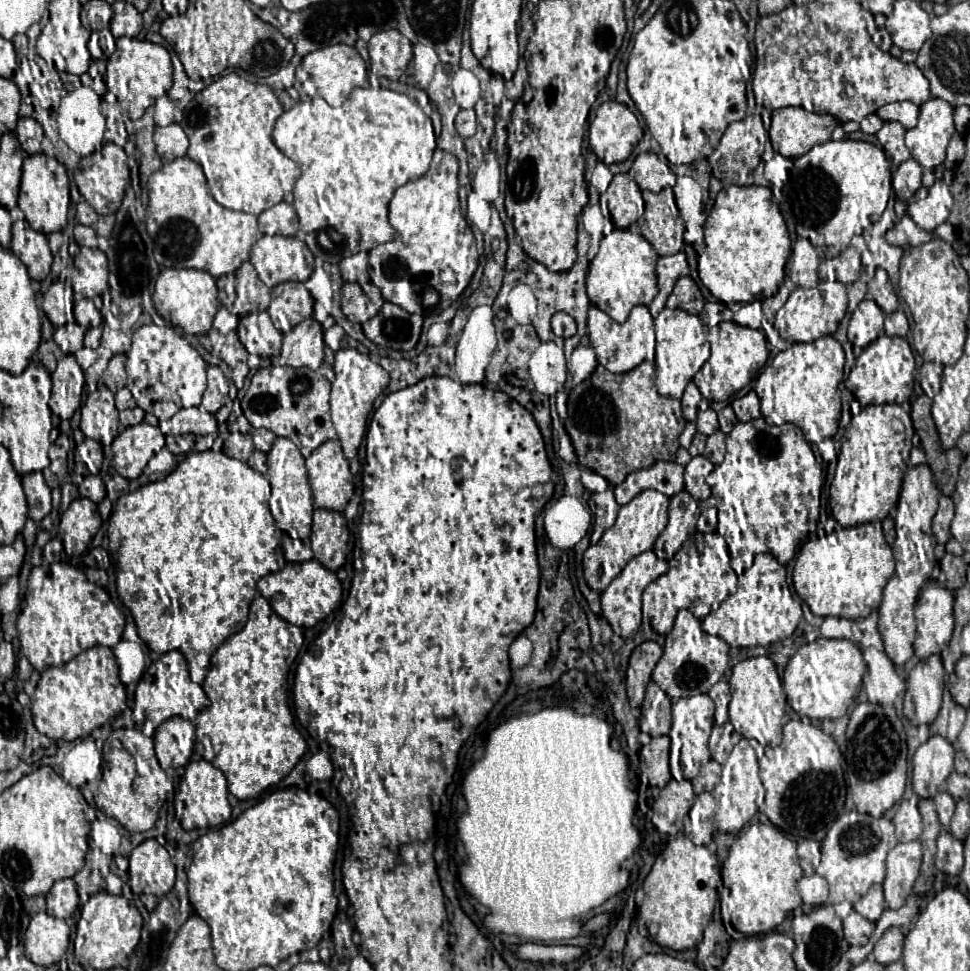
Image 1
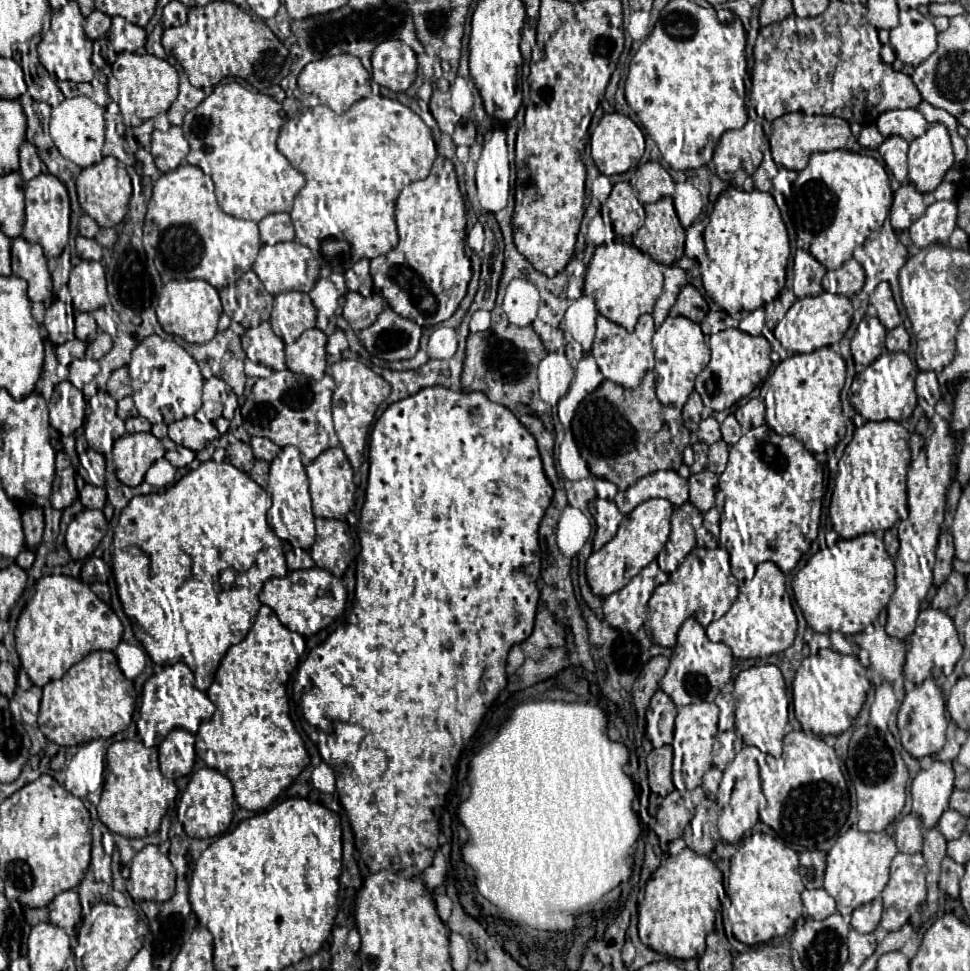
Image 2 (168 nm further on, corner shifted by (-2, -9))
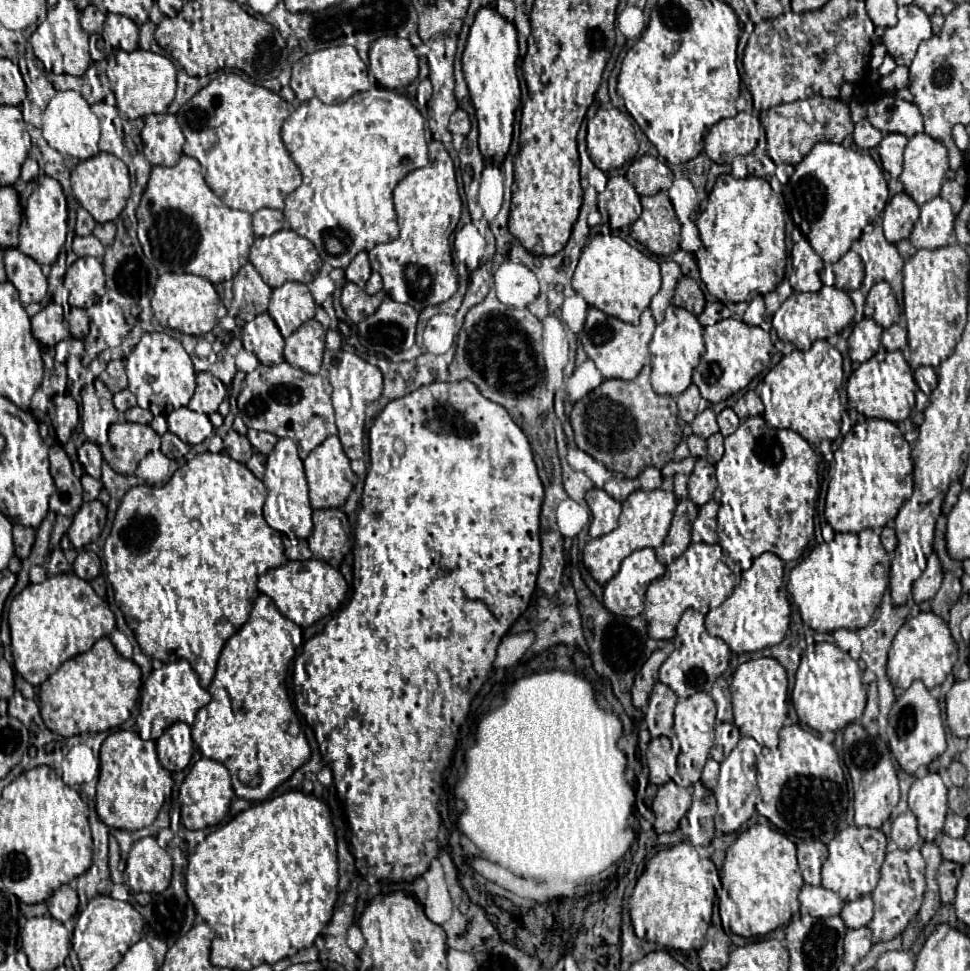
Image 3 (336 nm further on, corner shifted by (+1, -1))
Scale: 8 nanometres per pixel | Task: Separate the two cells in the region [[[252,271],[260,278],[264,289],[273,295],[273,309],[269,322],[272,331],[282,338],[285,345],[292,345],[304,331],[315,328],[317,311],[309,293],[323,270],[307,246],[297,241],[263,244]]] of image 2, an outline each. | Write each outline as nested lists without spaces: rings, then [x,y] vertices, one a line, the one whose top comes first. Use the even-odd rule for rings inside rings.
[[[297,241],[280,242],[274,245],[263,244],[257,254],[252,271],[260,278],[264,289],[273,296],[288,291],[310,293],[323,272],[312,251]]]
[[[288,291],[273,296],[269,318],[272,331],[285,345],[292,345],[306,330],[315,328],[317,311],[309,293]]]

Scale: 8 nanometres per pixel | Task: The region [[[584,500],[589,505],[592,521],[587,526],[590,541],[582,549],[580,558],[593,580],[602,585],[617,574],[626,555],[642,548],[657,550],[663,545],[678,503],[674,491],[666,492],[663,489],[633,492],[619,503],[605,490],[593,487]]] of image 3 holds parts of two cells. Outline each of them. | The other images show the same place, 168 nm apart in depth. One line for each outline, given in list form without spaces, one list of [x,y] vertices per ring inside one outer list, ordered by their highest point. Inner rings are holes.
[[[597,488],[589,489],[584,500],[589,505],[592,521],[587,526],[590,539],[600,538],[609,532],[613,532],[618,526],[618,518],[622,505],[614,500],[605,490]]]
[[[663,489],[637,491],[630,494],[621,505],[621,514],[618,518],[618,526],[600,538],[590,539],[581,551],[581,560],[591,574],[593,580],[606,585],[614,574],[620,569],[626,555],[642,548],[654,548],[663,545],[663,541],[669,532],[669,527],[677,507],[677,497],[674,491],[666,492]]]

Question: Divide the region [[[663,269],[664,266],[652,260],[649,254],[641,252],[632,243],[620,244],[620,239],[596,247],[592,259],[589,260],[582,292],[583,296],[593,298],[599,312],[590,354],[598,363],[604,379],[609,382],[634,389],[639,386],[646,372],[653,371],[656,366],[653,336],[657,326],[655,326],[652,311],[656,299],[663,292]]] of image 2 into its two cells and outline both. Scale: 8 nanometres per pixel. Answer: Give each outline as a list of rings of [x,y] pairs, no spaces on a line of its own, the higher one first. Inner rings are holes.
[[[617,239],[602,244],[595,248],[589,260],[582,287],[583,296],[593,298],[599,315],[633,332],[640,316],[652,315],[656,299],[663,292],[663,269],[663,265],[652,260],[649,254],[641,252],[632,243],[620,244],[620,239]]]
[[[643,314],[638,318],[633,332],[628,332],[623,326],[599,315],[590,354],[598,363],[598,368],[600,368],[604,379],[629,389],[639,386],[646,372],[653,371],[656,366],[653,347],[655,330],[657,330],[657,326],[655,326],[654,319],[650,314]]]

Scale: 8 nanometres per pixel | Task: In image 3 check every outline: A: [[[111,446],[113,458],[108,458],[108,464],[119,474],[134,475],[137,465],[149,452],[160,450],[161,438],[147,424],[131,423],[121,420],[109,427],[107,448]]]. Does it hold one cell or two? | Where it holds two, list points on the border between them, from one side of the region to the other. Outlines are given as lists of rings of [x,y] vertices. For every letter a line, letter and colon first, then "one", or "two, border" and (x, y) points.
A: one

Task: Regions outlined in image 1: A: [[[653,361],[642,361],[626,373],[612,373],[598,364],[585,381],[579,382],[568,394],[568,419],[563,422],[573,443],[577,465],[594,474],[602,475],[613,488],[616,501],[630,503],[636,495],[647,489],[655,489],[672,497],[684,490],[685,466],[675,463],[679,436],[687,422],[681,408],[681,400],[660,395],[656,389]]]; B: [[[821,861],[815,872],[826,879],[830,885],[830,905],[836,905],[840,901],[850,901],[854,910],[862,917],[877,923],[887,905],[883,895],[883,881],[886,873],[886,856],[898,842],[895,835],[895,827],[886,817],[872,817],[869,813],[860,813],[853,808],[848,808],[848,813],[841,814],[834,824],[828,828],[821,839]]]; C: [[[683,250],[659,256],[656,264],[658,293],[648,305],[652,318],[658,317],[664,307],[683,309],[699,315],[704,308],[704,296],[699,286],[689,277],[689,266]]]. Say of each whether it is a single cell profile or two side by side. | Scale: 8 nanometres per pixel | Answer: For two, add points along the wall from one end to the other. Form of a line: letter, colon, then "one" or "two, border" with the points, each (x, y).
A: two, border (674, 462), (672, 460), (658, 460), (646, 468), (633, 470), (623, 481), (612, 487)
B: two, border (882, 884), (874, 884), (853, 903)
C: two, border (688, 276), (680, 276), (675, 281), (672, 290), (667, 296), (666, 305)

